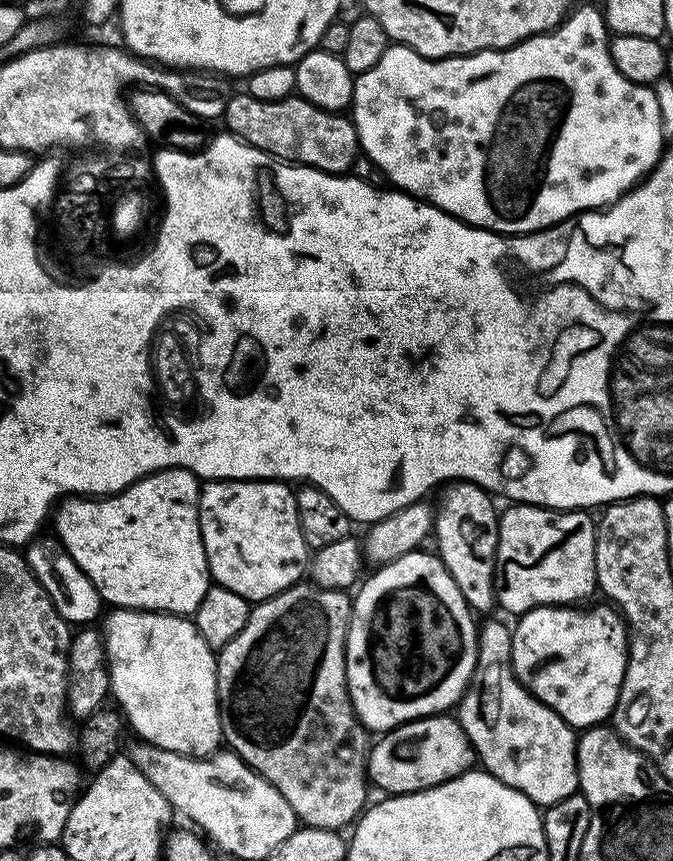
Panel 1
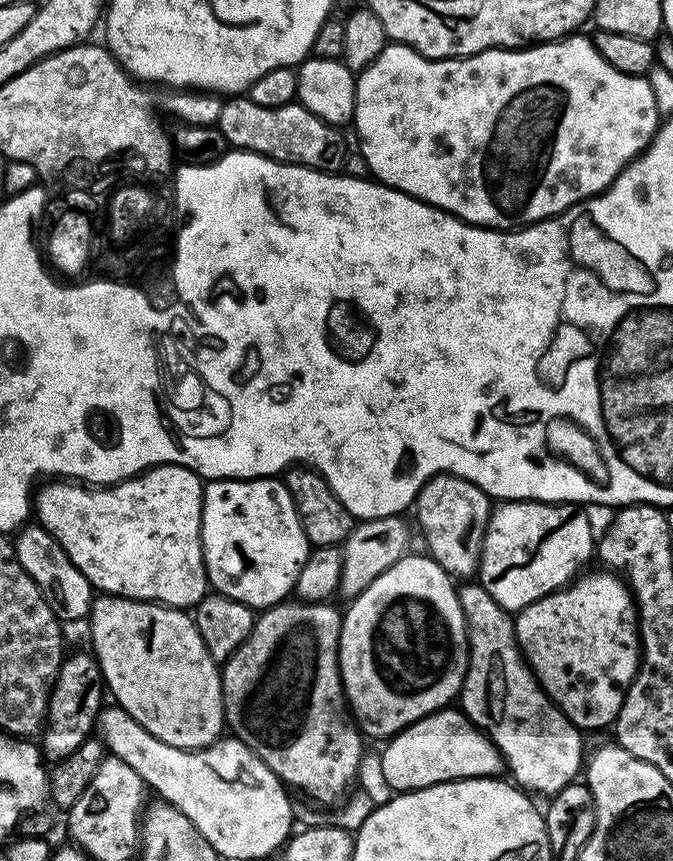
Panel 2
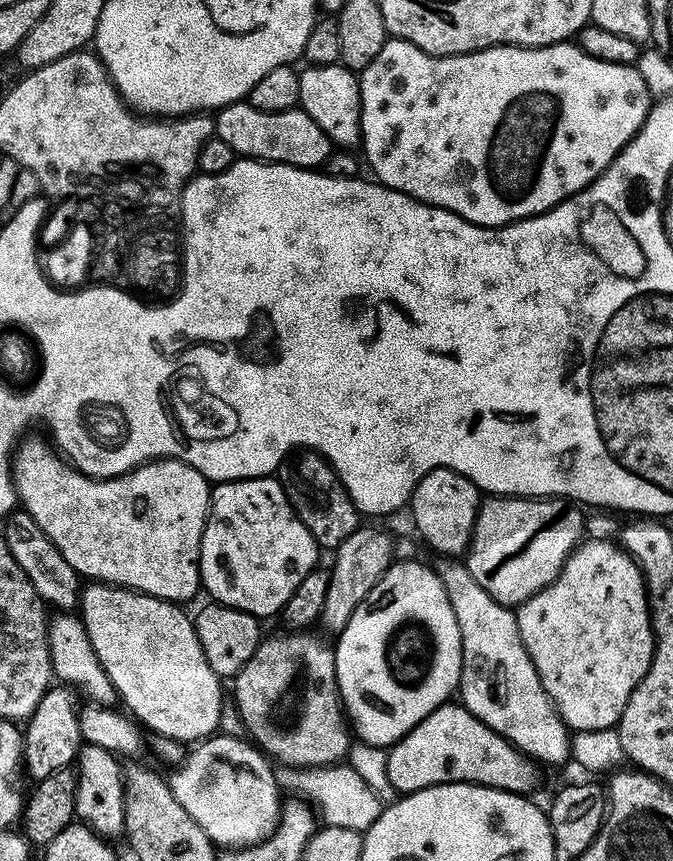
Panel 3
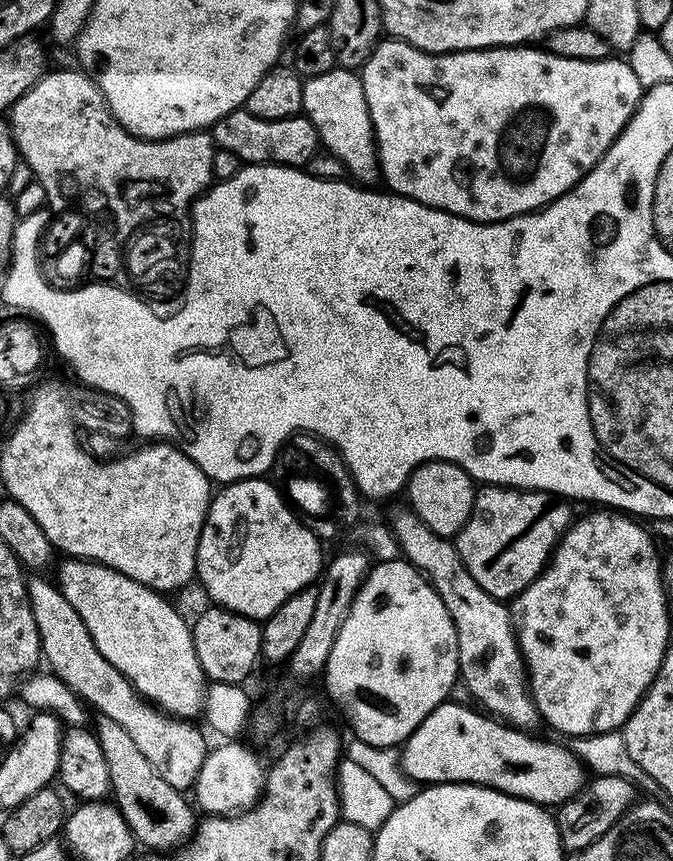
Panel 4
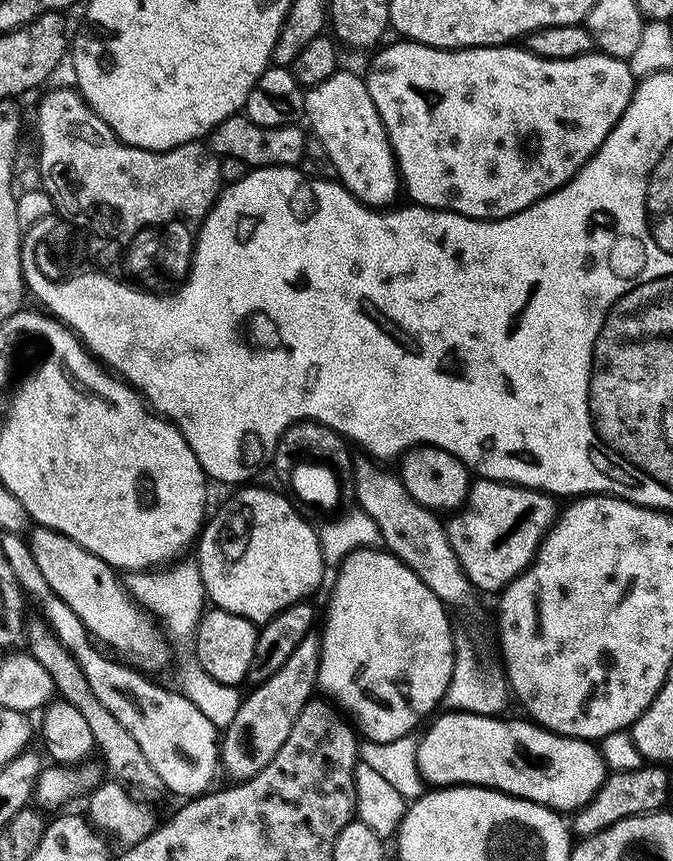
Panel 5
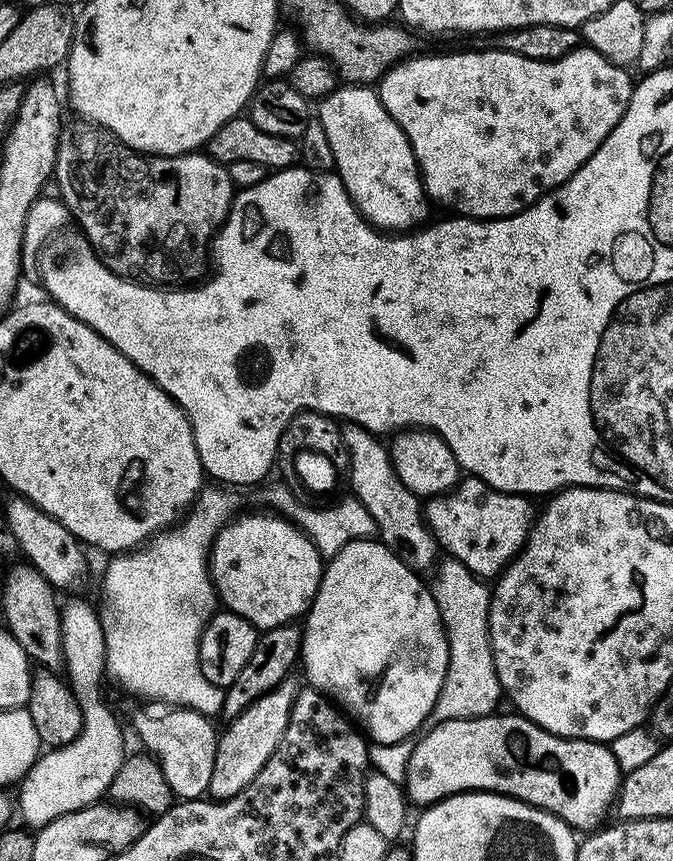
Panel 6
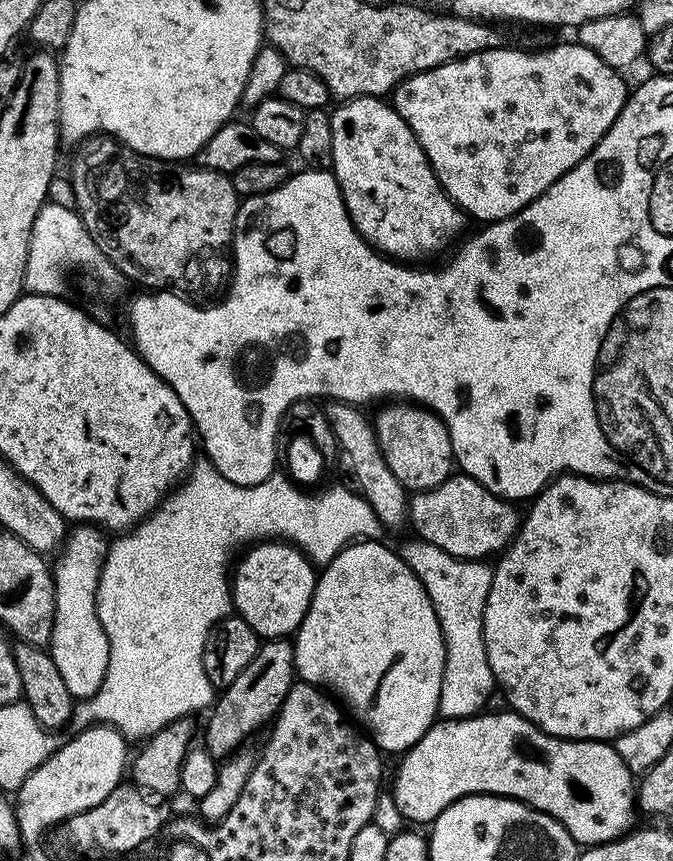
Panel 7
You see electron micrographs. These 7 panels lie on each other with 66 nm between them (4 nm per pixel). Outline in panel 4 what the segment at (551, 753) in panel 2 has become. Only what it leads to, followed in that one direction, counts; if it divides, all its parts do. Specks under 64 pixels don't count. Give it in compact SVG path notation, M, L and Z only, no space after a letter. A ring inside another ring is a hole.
M405 510L390 520L390 529L397 538L399 555L412 567L418 569L442 598L446 614L454 622L458 638L459 679L477 700L485 713L499 718L503 723L521 730L532 730L541 723L540 712L528 691L528 674L524 655L516 641L516 629L512 622L509 605L495 600L474 578L462 562L455 543L451 539L434 534L426 522L417 518L415 512Z

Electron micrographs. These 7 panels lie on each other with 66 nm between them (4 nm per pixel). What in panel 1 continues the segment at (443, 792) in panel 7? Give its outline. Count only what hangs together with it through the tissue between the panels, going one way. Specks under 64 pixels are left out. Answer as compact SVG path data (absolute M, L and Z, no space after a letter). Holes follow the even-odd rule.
M451 715L423 716L421 720L412 720L408 724L402 724L393 728L391 732L383 733L380 740L371 745L368 754L368 776L373 785L376 784L384 791L384 794L394 796L406 796L409 792L423 792L426 788L435 788L438 784L445 784L453 780L455 776L462 776L469 771L474 764L474 749L468 740L468 736L462 730L459 719Z

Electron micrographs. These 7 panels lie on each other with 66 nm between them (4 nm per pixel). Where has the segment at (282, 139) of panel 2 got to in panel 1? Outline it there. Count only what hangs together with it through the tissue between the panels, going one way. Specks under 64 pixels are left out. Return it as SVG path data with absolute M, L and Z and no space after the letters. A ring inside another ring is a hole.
M247 94L229 95L228 105L222 117L227 131L244 143L267 152L293 166L317 168L319 172L344 174L361 155L360 139L356 125L347 115L327 112L314 106L309 100L293 94L278 102L258 102Z

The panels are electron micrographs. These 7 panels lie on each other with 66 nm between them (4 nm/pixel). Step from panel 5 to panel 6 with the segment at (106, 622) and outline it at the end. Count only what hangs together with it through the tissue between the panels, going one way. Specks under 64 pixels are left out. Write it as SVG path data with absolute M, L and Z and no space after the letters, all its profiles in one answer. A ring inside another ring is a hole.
M12 498L8 504L6 519L20 546L23 559L37 568L53 588L63 590L83 578L85 549L81 541L77 540L74 534L70 534L66 526L62 526L62 522L50 518L50 514L23 498Z

